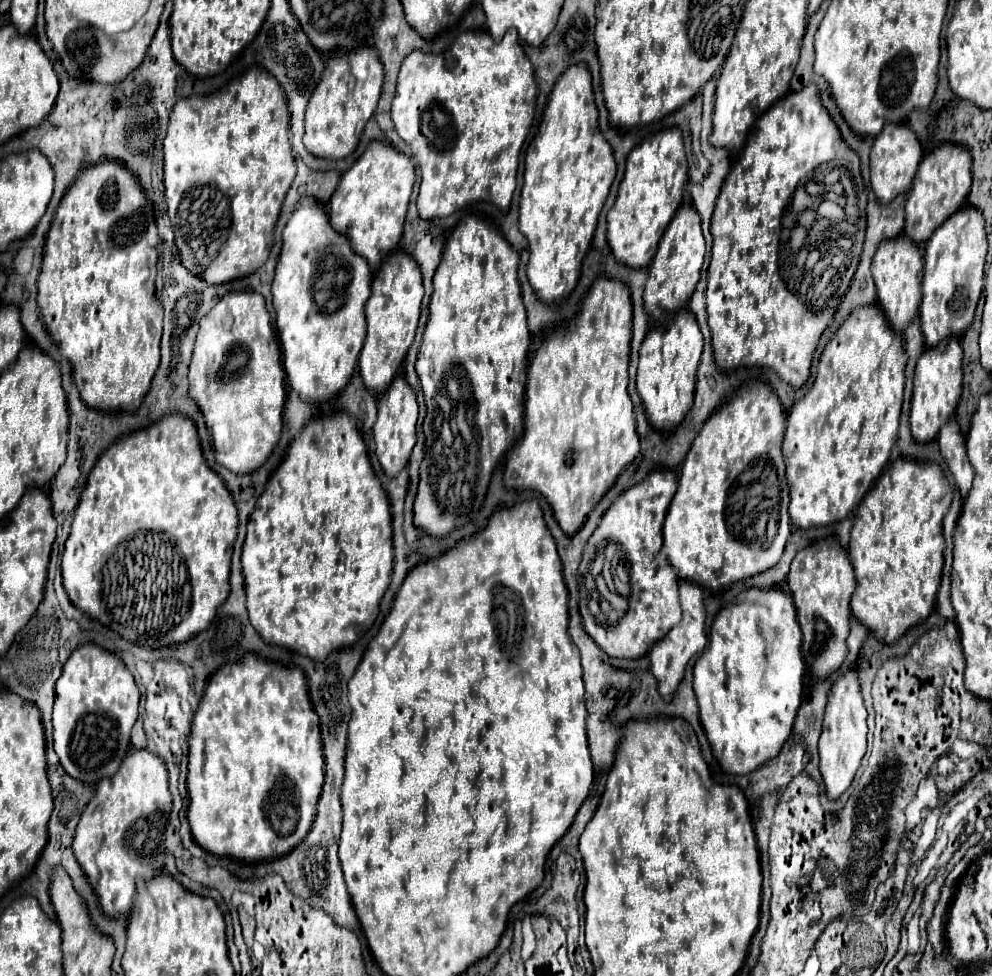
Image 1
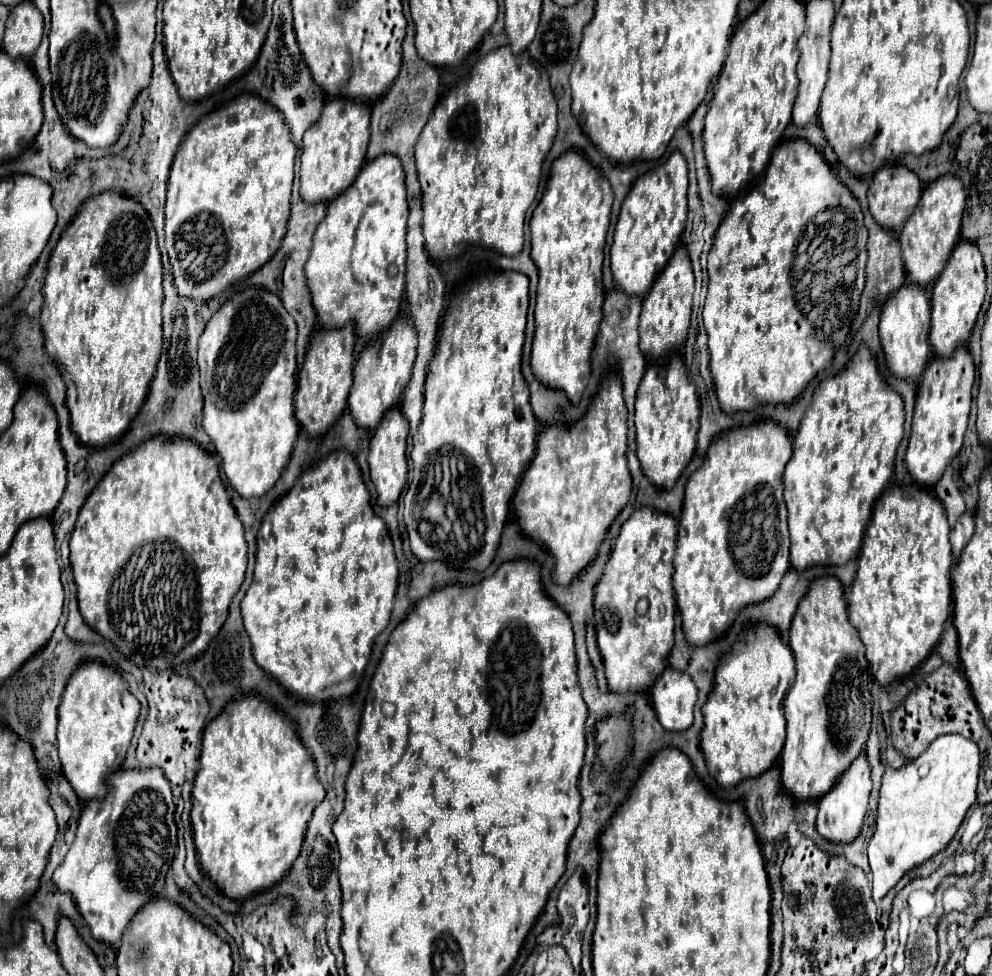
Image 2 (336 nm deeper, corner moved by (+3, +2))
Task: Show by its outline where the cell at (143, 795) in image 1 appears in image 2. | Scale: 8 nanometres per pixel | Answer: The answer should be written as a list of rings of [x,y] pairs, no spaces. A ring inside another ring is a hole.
[[[119,769],[117,773],[109,775],[105,799],[85,803],[83,813],[79,817],[75,841],[67,851],[63,863],[53,873],[53,881],[59,889],[67,891],[73,897],[97,941],[117,945],[131,917],[145,903],[159,899],[163,895],[165,873],[171,867],[171,861],[177,851],[177,827],[173,815],[175,803],[171,795],[171,785],[161,773],[161,769]]]

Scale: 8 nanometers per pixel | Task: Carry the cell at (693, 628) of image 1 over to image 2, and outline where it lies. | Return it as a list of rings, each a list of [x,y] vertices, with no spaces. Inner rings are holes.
[[[667,667],[651,687],[651,699],[657,719],[667,731],[685,731],[691,727],[697,685],[685,673]]]

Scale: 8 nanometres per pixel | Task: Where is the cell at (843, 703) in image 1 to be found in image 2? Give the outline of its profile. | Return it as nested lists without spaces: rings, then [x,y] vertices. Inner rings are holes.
[[[861,753],[855,759],[855,763],[849,767],[849,771],[841,775],[841,781],[827,795],[821,797],[819,813],[815,821],[819,835],[831,843],[853,843],[859,837],[861,827],[863,827],[869,793],[871,793],[871,769],[867,763],[867,755]]]

